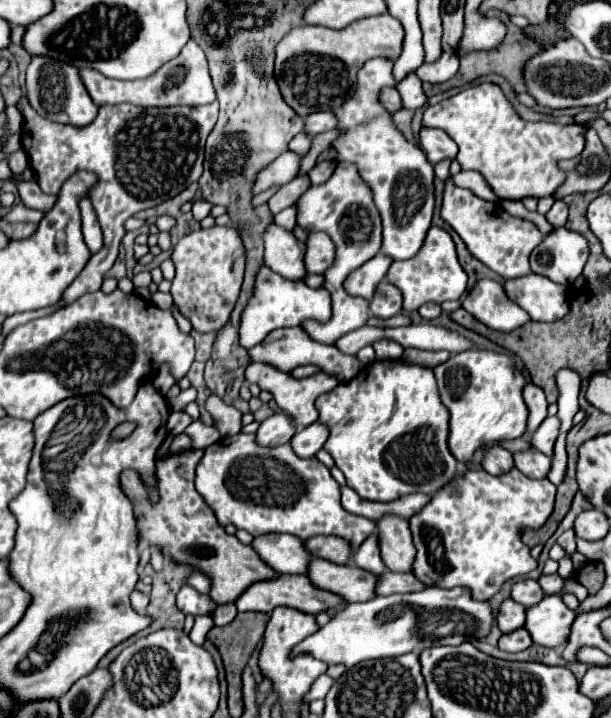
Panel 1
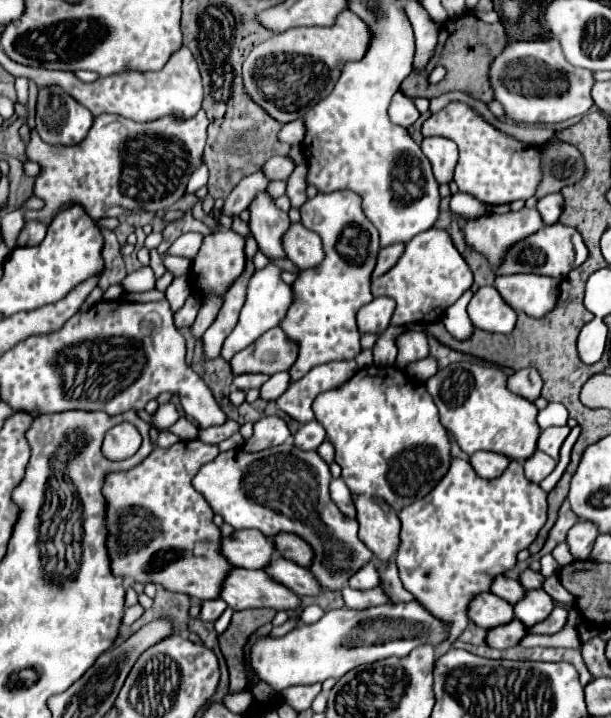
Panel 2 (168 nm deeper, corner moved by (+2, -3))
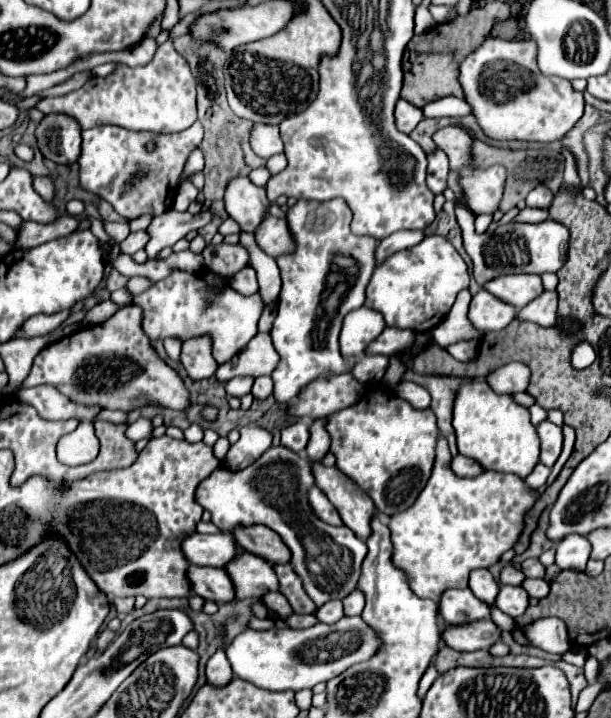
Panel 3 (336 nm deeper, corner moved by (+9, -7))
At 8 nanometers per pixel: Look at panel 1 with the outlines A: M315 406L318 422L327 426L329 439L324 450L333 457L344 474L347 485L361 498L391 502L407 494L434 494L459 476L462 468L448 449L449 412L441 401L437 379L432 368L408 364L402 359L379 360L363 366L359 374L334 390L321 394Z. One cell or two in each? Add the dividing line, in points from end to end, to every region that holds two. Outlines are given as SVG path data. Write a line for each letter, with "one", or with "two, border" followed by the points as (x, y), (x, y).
A: one

